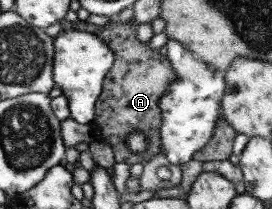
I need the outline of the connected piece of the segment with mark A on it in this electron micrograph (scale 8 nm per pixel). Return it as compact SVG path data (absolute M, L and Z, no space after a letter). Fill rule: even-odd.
M113 18L110 23L99 27L99 36L115 51L115 64L111 69L109 76L106 78L102 96L98 100L98 117L93 122L94 127L94 139L104 141L108 143L114 152L114 158L117 163L141 164L147 165L153 156L157 156L159 153L163 153L162 146L162 124L163 124L163 109L161 100L163 94L166 94L167 88L179 78L177 71L169 55L163 55L159 52L159 49L149 48L148 42L141 42L137 38L137 28L139 28L139 22L135 19L122 23L117 21L117 18ZM131 131L145 131L145 135L149 137L149 150L141 152L141 154L135 154L129 146L127 146L127 135Z

